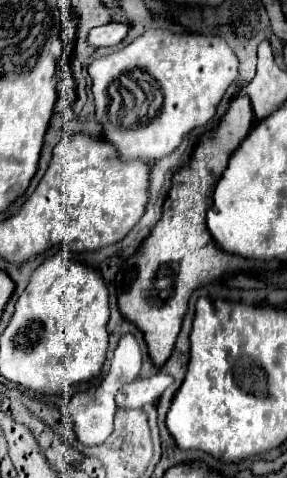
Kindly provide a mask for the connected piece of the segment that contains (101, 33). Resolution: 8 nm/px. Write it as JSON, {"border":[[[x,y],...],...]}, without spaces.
{"border":[[[106,23],[100,27],[90,29],[88,33],[88,43],[94,47],[110,47],[118,45],[128,33],[128,25],[124,23]]]}

